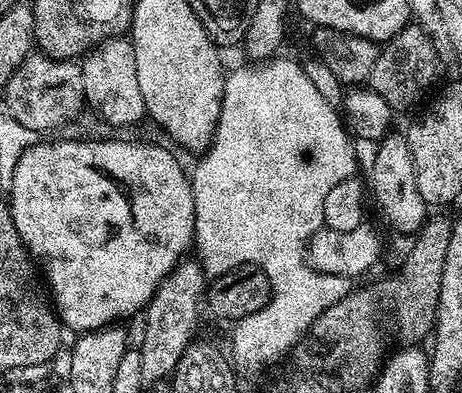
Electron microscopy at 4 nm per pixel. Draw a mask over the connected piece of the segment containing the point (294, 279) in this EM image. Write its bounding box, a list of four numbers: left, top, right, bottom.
[190,57,355,375]

